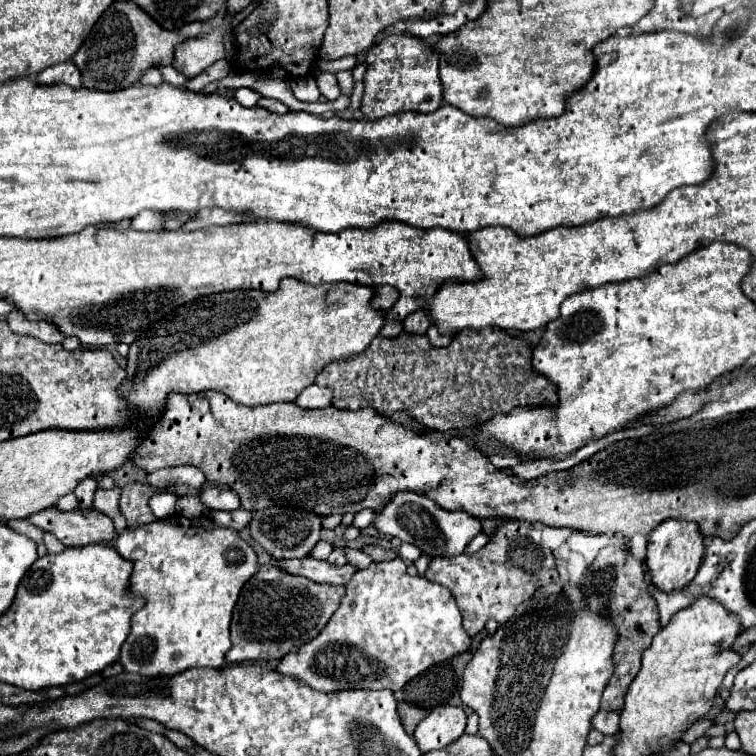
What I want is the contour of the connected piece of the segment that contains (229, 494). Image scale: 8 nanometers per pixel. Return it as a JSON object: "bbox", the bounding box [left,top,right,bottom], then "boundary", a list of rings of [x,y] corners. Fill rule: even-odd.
{"bbox":[199,487,239,509],"boundary":[[[209,487],[209,489],[201,491],[199,499],[207,509],[237,509],[239,507],[237,495],[233,495],[233,491],[229,491],[229,489],[221,489],[221,487]]]}

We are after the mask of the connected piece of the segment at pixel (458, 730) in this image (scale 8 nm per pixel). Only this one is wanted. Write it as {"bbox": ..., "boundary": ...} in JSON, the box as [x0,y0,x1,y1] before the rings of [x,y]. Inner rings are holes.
{"bbox":[413,705,467,753],"boundary":[[[439,705],[425,719],[419,721],[413,737],[423,753],[445,747],[449,741],[457,739],[465,731],[467,715],[463,707]]]}

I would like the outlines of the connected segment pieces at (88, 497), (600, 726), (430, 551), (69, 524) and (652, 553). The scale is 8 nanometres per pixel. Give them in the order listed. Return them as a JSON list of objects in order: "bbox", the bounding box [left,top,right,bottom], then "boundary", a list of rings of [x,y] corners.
[{"bbox":[73,479,97,507],"boundary":[[[85,479],[83,483],[77,485],[77,489],[73,491],[79,499],[79,507],[93,507],[93,493],[97,489],[97,481],[95,479]]]},{"bbox":[591,711,619,735],"boundary":[[[599,711],[591,721],[593,729],[601,731],[603,735],[615,735],[619,731],[617,723],[619,723],[619,713],[617,711]]]},{"bbox":[373,491,481,557],"boundary":[[[413,491],[395,493],[391,501],[381,511],[377,511],[373,525],[379,533],[397,537],[405,543],[413,543],[431,557],[453,557],[463,553],[467,543],[481,531],[481,523],[477,519],[465,515],[463,511],[445,511],[433,503],[433,499]]]},{"bbox":[29,507,115,547],"boundary":[[[49,507],[31,515],[29,521],[41,531],[53,533],[67,547],[103,543],[115,533],[111,519],[95,509],[61,511],[57,507]]]},{"bbox":[645,519,703,593],"boundary":[[[673,519],[661,523],[661,527],[657,527],[649,535],[649,543],[647,543],[645,565],[651,575],[653,587],[663,593],[671,593],[675,589],[687,587],[699,569],[701,557],[703,557],[703,537],[697,531],[695,523],[681,523]]]}]

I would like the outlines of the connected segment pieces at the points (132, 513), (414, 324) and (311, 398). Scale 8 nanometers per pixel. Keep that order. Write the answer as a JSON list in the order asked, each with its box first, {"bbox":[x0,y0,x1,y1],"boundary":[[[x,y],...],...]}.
[{"bbox":[119,483,155,529],"boundary":[[[127,483],[121,489],[121,501],[119,501],[119,509],[127,519],[127,527],[135,529],[139,525],[151,523],[155,521],[155,515],[149,511],[149,495],[153,495],[155,491],[151,487],[139,485],[139,483]]]},{"bbox":[403,311,429,335],"boundary":[[[415,311],[403,319],[403,331],[409,335],[425,335],[429,323],[425,323],[425,315],[421,311]]]},{"bbox":[295,385,331,409],"boundary":[[[309,385],[297,399],[295,403],[301,407],[301,409],[323,409],[323,407],[329,407],[331,405],[331,389],[329,387],[321,387],[321,385]]]}]

